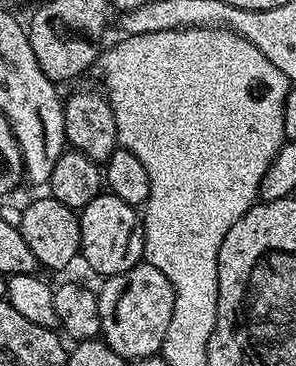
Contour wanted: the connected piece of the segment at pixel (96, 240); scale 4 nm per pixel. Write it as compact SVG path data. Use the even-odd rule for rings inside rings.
M105 190L96 196L87 206L80 209L81 221L81 251L80 256L91 264L93 270L104 278L123 274L123 270L131 270L135 265L142 263L145 254L145 226L143 216L134 205L123 202L123 198L115 198L113 193Z

